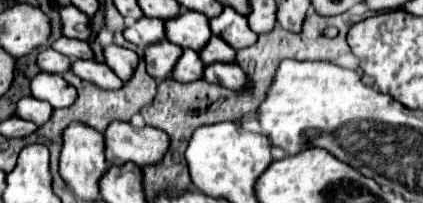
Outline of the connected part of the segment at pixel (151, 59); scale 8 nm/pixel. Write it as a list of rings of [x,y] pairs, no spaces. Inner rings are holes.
[[[167,39],[145,47],[145,63],[147,63],[149,75],[157,81],[169,79],[181,53],[183,53],[183,49],[177,47],[175,43],[169,43]]]

